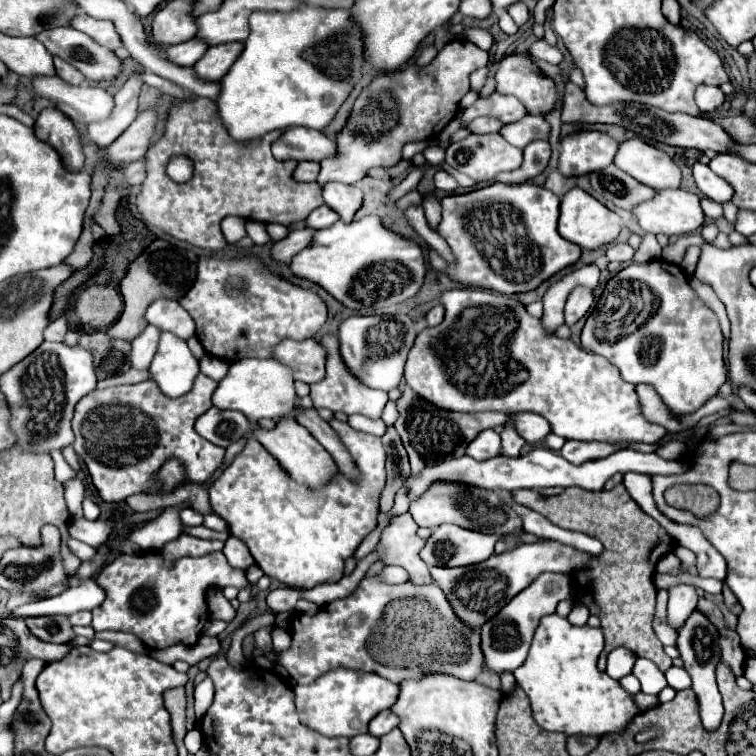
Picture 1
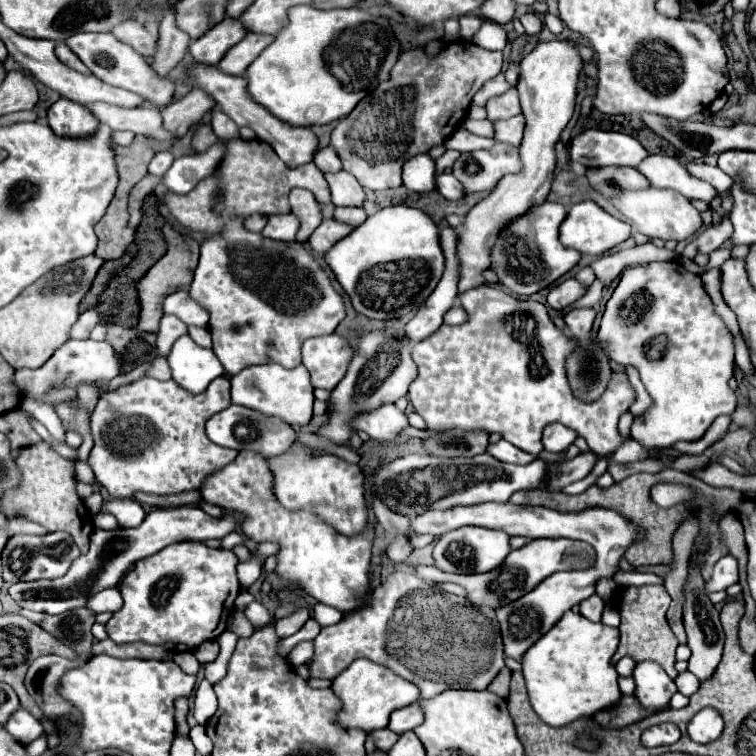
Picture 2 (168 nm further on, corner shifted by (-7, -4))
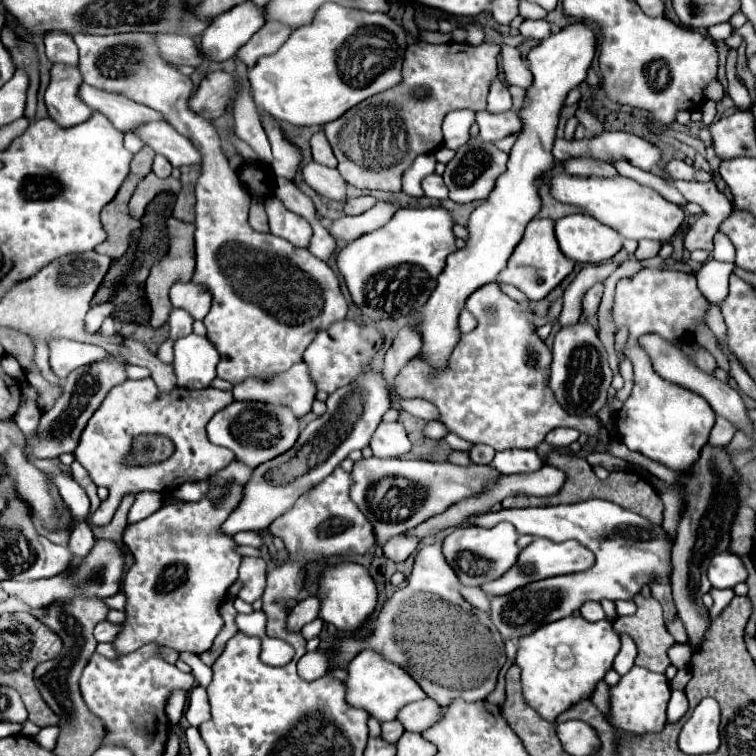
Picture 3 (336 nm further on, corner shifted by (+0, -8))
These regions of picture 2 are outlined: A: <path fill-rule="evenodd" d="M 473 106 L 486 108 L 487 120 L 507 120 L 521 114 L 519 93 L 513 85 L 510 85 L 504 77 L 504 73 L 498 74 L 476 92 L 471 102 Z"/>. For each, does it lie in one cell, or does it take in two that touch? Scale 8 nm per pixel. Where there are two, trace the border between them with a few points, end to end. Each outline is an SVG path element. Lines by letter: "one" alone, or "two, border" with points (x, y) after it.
A: two, border (513, 88), (508, 89), (504, 93), (493, 95), (486, 102), (485, 107)

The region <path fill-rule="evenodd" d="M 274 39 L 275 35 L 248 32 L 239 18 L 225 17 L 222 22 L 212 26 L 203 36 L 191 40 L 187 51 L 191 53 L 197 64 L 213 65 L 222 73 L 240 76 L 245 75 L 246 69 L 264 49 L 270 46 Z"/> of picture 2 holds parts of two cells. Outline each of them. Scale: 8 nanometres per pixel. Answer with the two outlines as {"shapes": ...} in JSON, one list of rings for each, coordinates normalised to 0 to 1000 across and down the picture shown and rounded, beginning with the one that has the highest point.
{"shapes":[[[[298,22],[259,53],[253,53],[247,67],[261,85],[287,87],[307,61],[329,45],[316,24]]],[[[329,42],[319,56],[299,69],[296,77],[286,87],[287,91],[307,101],[324,99],[325,91],[349,65],[357,61],[362,52],[364,46]]]]}

